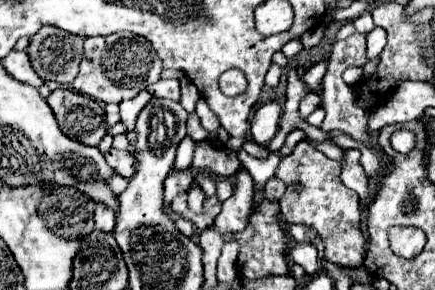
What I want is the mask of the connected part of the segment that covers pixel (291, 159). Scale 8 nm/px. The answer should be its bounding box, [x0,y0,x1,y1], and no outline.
[276,139,364,267]

